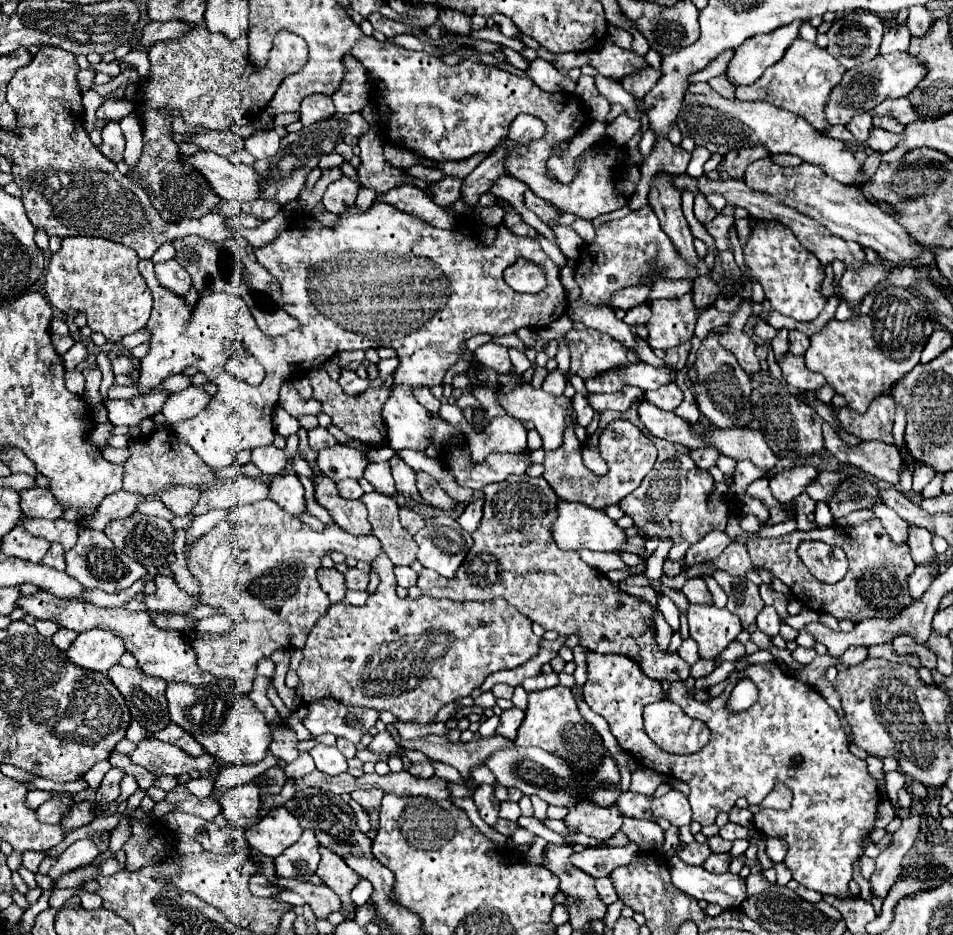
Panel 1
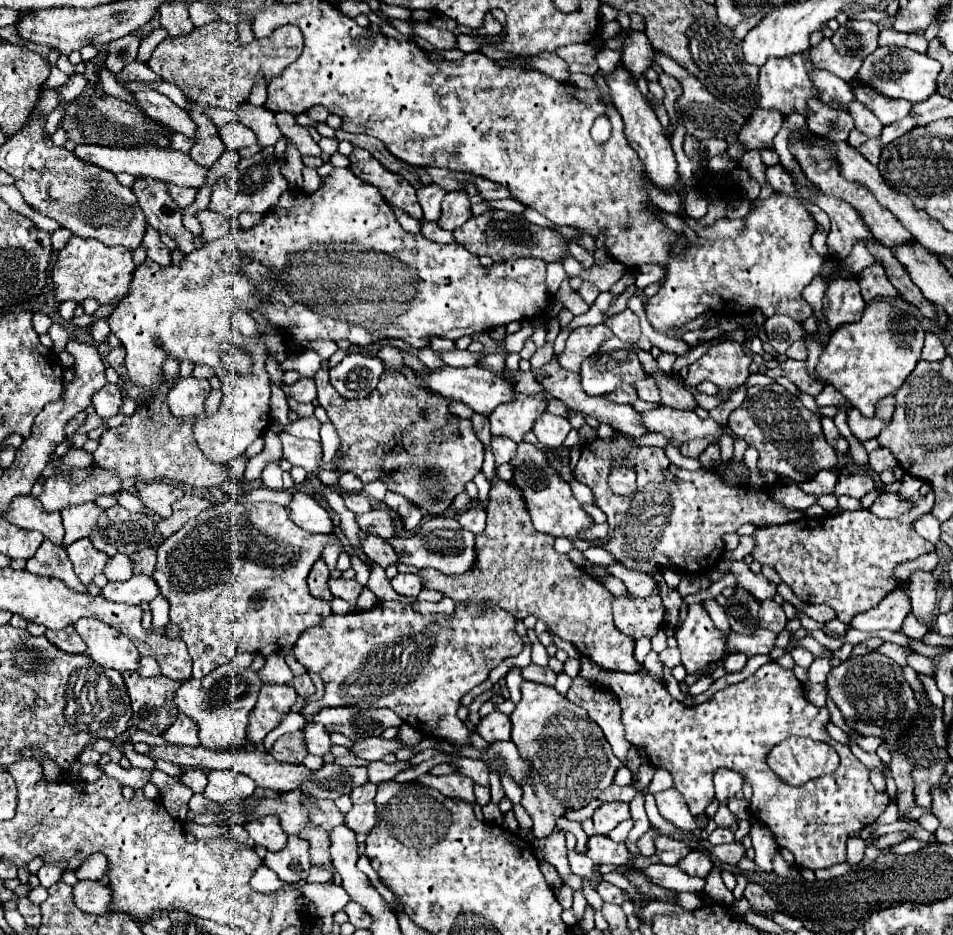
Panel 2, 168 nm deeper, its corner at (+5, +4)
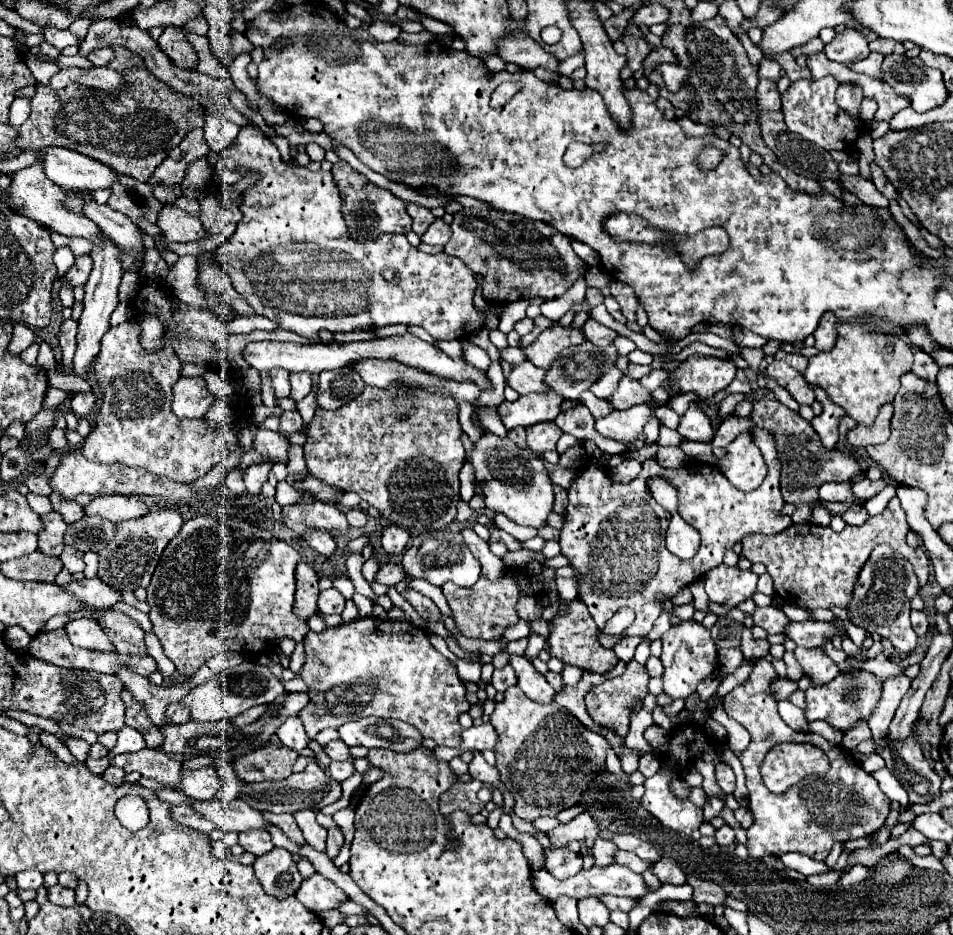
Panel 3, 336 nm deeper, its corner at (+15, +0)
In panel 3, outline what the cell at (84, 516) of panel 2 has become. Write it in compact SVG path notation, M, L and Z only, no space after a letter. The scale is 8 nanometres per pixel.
M50 512L50 514L42 516L42 522L44 522L44 532L38 534L40 552L44 552L48 556L60 556L60 552L64 548L64 532L66 532L68 524L64 522L60 512Z

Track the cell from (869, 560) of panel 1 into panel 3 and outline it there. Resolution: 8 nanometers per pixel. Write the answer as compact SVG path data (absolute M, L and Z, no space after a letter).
M894 496L882 514L872 516L862 526L846 526L842 532L834 532L832 528L824 528L814 522L792 524L784 532L772 536L746 536L742 542L742 552L750 562L762 562L766 566L768 574L774 580L776 594L786 604L796 604L806 610L832 606L844 610L848 608L848 600L852 600L852 588L856 584L860 568L864 566L864 560L868 560L870 552L878 544L892 546L898 554L910 560L920 584L924 586L928 582L930 560L922 548L910 548L906 544L908 530L910 528L906 522L906 514L900 506L900 500Z

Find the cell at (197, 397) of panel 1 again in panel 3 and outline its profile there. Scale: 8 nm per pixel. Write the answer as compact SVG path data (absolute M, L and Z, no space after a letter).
M180 378L172 392L172 412L178 418L204 418L210 402L214 400L202 378Z

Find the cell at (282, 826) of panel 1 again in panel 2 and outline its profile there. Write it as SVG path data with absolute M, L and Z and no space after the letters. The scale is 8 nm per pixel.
M264 816L260 820L248 822L244 828L258 846L264 846L270 852L278 852L286 846L286 834L280 828L278 816Z

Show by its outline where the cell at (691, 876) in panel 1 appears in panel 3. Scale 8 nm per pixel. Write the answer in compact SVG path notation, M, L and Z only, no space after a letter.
M610 864L610 866L592 866L590 870L582 870L576 876L568 878L568 880L556 880L552 878L546 870L534 872L534 888L536 892L540 892L544 898L548 900L556 900L556 896L570 896L570 898L588 898L588 896L602 896L602 894L614 894L614 896L628 896L628 898L642 898L644 894L648 894L648 886L642 878L642 874L632 872L630 868L624 868L620 864Z

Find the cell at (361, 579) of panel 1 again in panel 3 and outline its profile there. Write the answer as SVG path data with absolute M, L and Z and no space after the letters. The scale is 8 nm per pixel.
M336 588L322 590L320 596L318 596L318 610L322 614L342 614L342 610L344 610L344 596Z

